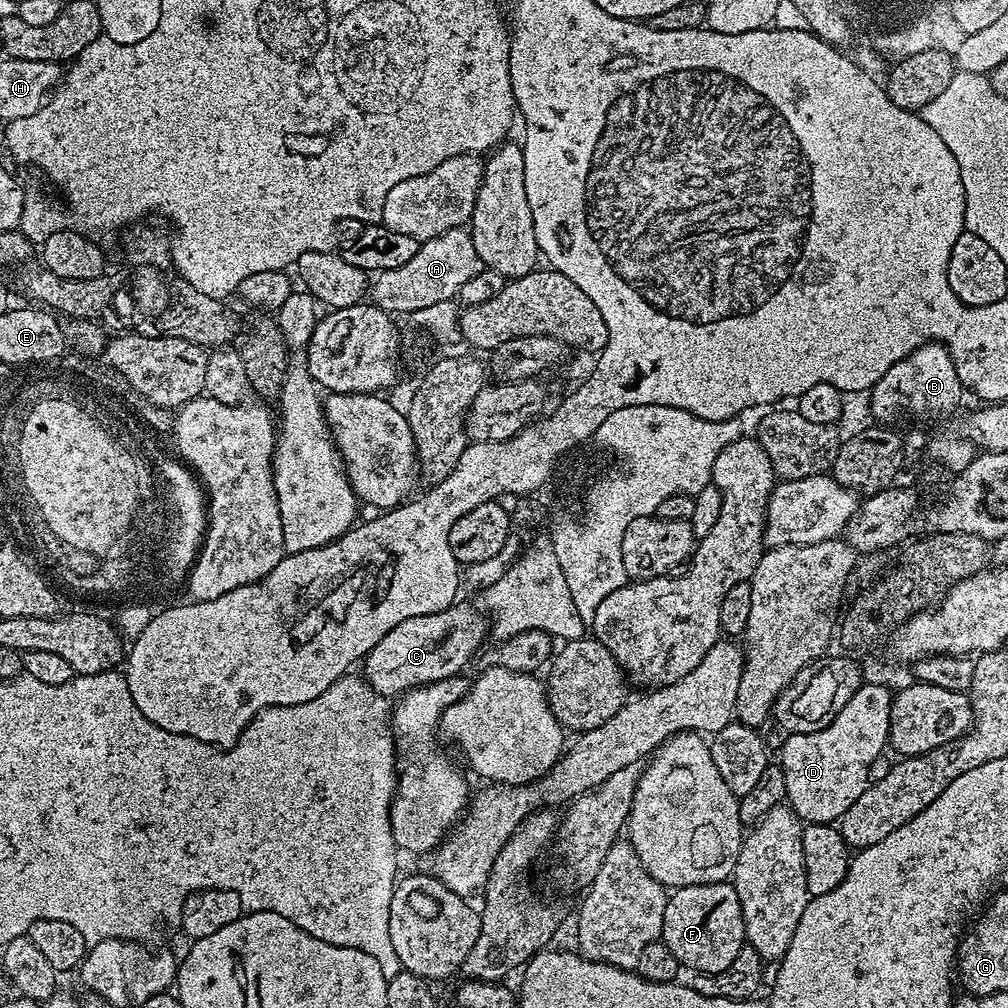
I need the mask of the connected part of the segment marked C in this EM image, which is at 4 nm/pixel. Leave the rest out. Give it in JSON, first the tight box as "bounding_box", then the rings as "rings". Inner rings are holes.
{"bounding_box":[362,607,486,698],"rings":[[[460,607],[398,622],[398,626],[386,633],[362,661],[362,675],[368,685],[380,696],[396,698],[409,688],[448,682],[451,676],[458,675],[479,650],[484,632],[486,636],[485,617],[483,620],[474,609]]]}

